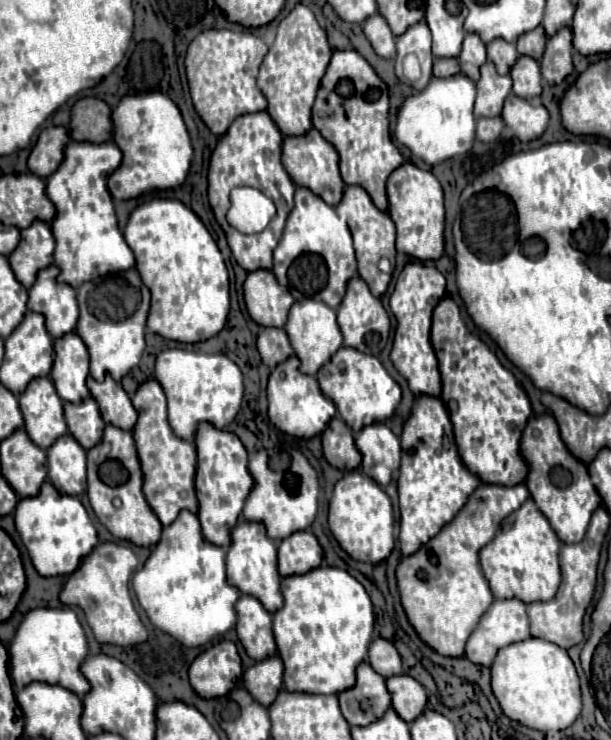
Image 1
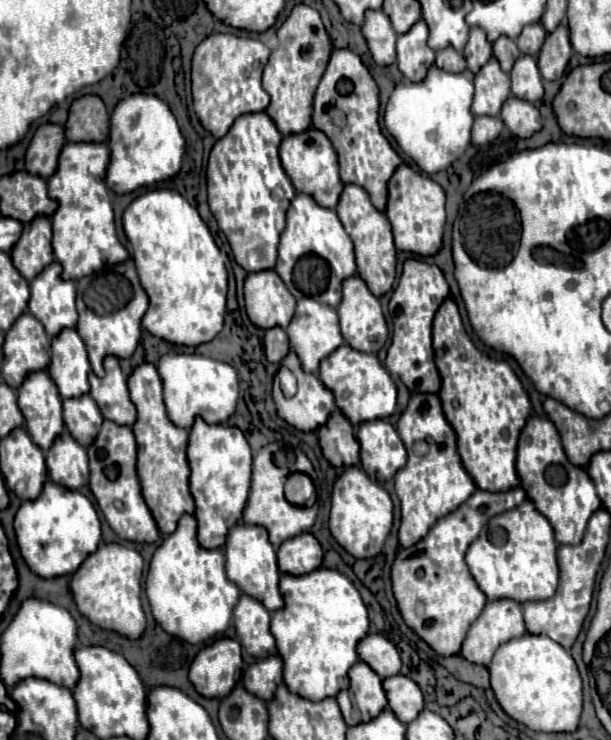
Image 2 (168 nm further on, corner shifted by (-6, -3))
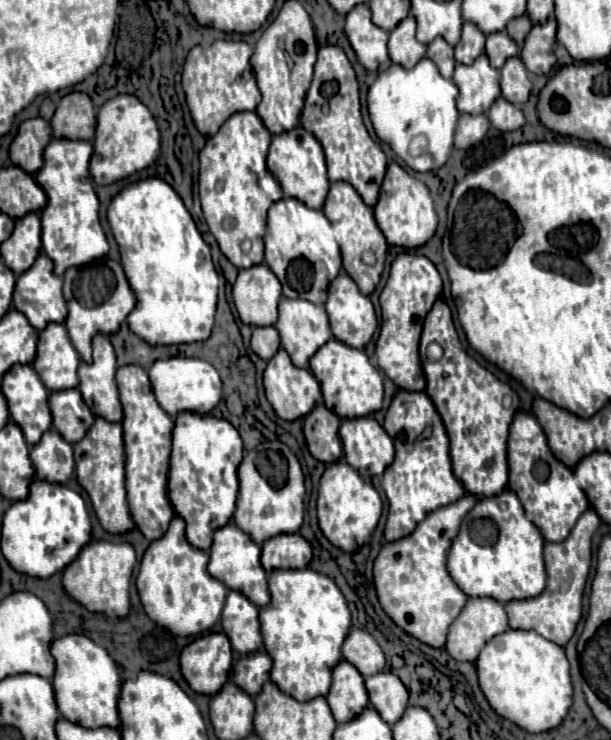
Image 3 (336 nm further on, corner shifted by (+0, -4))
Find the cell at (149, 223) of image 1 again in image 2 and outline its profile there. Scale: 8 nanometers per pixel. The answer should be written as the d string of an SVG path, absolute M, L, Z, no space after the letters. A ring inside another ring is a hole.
M152 190L138 196L124 212L124 230L132 246L132 256L140 276L140 284L150 298L148 312L144 314L144 328L168 342L198 346L210 342L224 326L226 318L226 292L228 270L220 256L220 250L200 218L198 210L188 204L176 190Z

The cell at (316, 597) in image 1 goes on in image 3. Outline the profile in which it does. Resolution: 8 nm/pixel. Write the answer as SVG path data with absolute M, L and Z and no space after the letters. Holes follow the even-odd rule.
M310 567L306 569L274 569L270 575L268 575L268 585L270 585L270 595L272 595L272 601L270 605L262 607L260 609L260 627L262 627L262 637L264 637L264 649L266 653L272 657L272 669L270 669L270 679L278 685L278 689L298 701L308 701L308 699L314 699L318 695L326 695L328 689L330 689L330 673L332 673L332 667L342 659L342 643L350 631L350 609L346 605L346 599L344 595L340 593L340 589L336 587L336 583L328 577L328 575L322 575Z

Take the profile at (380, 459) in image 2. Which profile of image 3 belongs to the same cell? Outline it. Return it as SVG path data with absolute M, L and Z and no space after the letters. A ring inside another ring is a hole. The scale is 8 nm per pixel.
M356 417L342 421L338 429L344 459L362 477L382 475L394 459L394 445L384 427L372 417Z

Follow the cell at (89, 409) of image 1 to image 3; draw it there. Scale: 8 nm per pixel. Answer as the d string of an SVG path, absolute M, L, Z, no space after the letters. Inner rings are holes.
M78 389L52 391L48 405L52 411L52 425L70 443L78 443L86 435L86 429L94 423L94 415L82 401Z

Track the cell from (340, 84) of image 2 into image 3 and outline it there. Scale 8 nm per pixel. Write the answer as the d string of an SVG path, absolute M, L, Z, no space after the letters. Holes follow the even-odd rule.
M322 45L318 47L318 61L314 65L314 77L310 89L306 93L304 109L300 115L300 123L306 131L310 131L322 145L326 155L328 179L330 181L348 181L366 205L374 205L378 201L380 185L386 173L386 155L382 149L370 139L358 99L358 81L354 69L340 47Z

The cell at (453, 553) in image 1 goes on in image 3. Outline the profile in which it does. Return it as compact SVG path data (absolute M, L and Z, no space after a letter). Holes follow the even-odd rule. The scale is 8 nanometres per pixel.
M466 495L434 513L428 513L410 535L384 543L374 561L374 585L382 609L400 629L430 647L444 647L450 621L458 617L458 609L468 601L446 571L446 555L460 529L462 517L474 503L476 497Z

